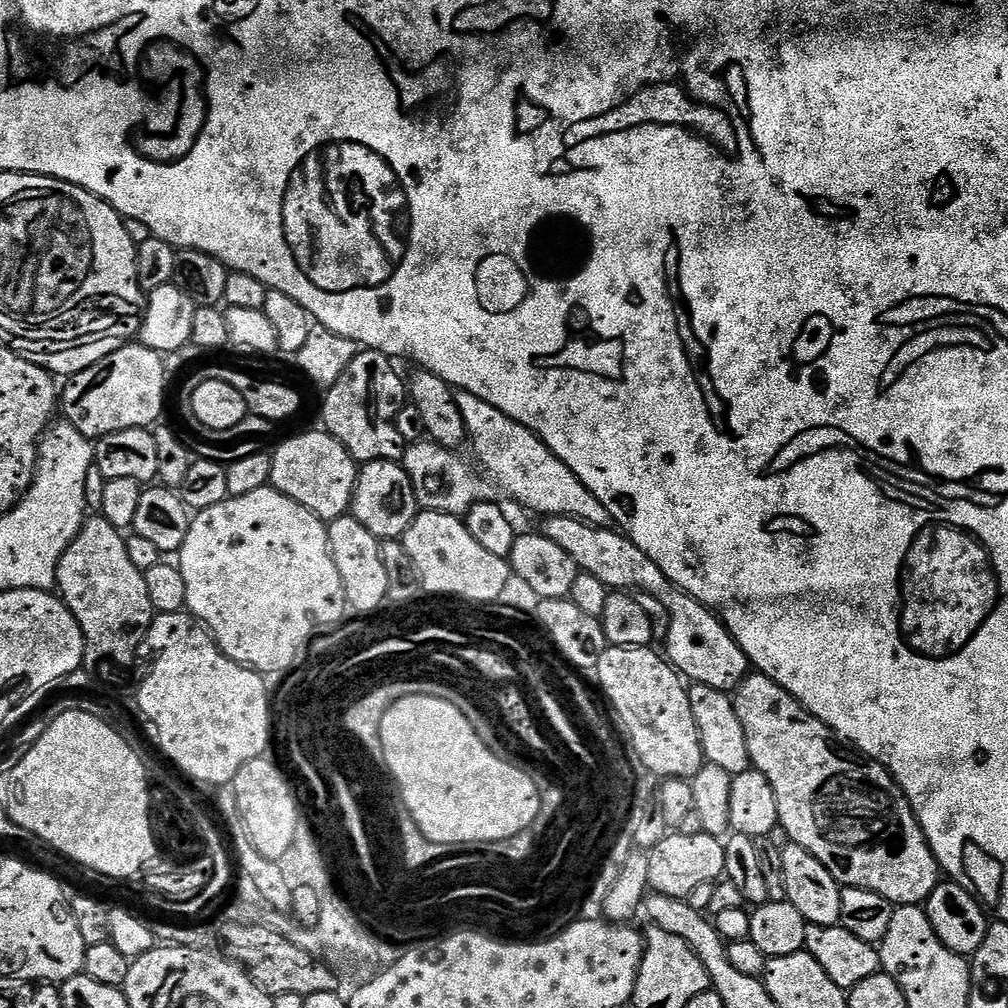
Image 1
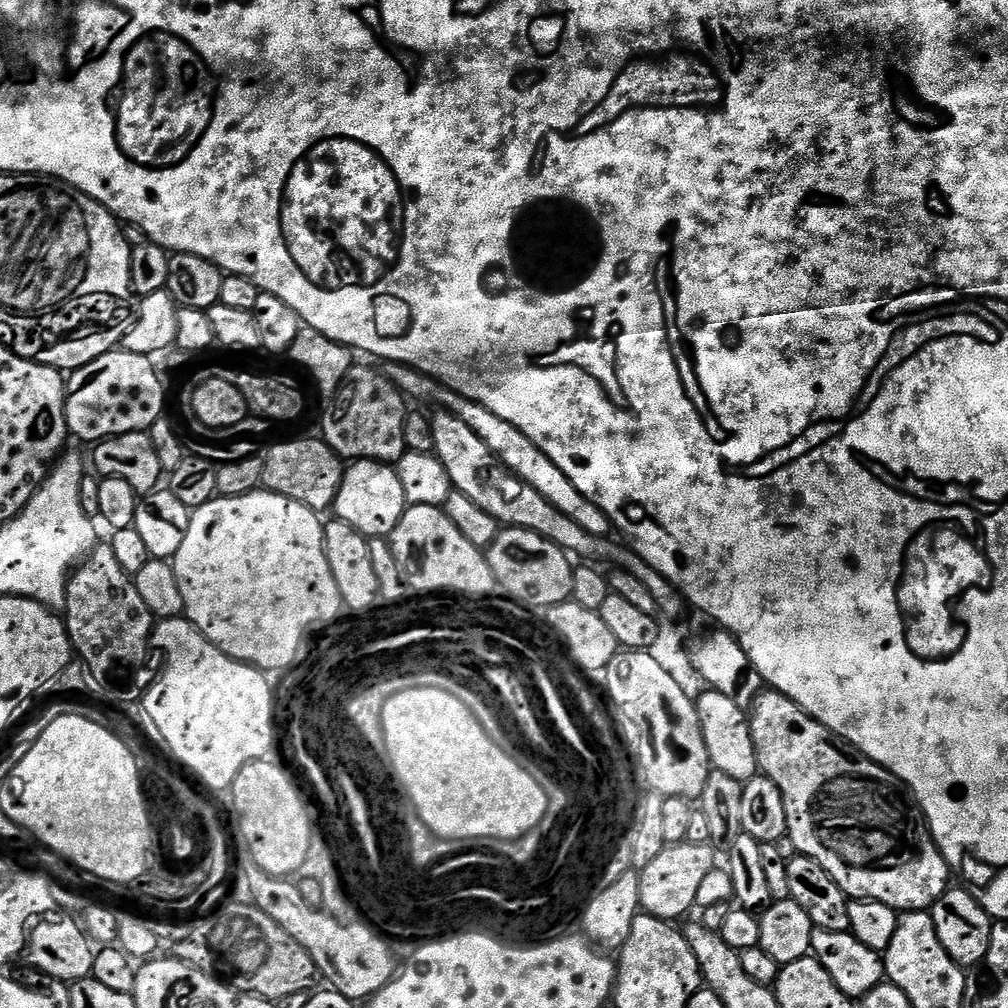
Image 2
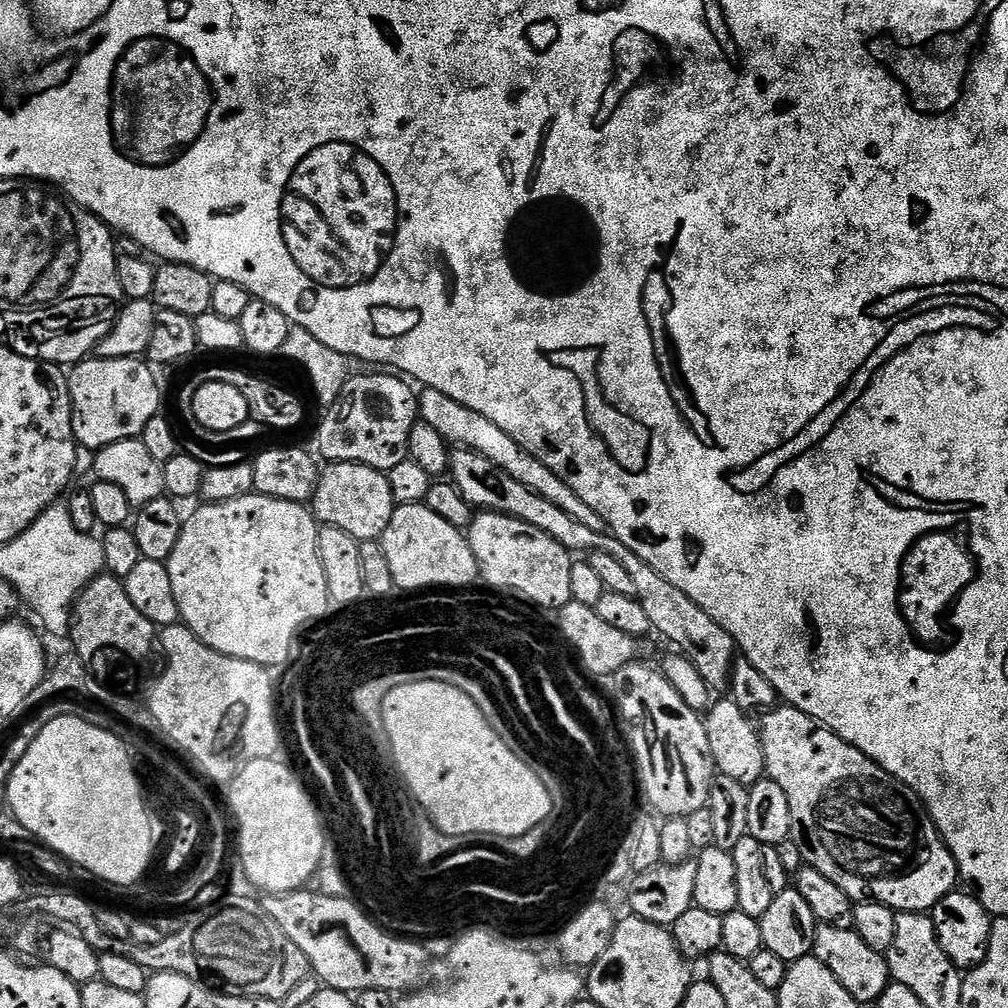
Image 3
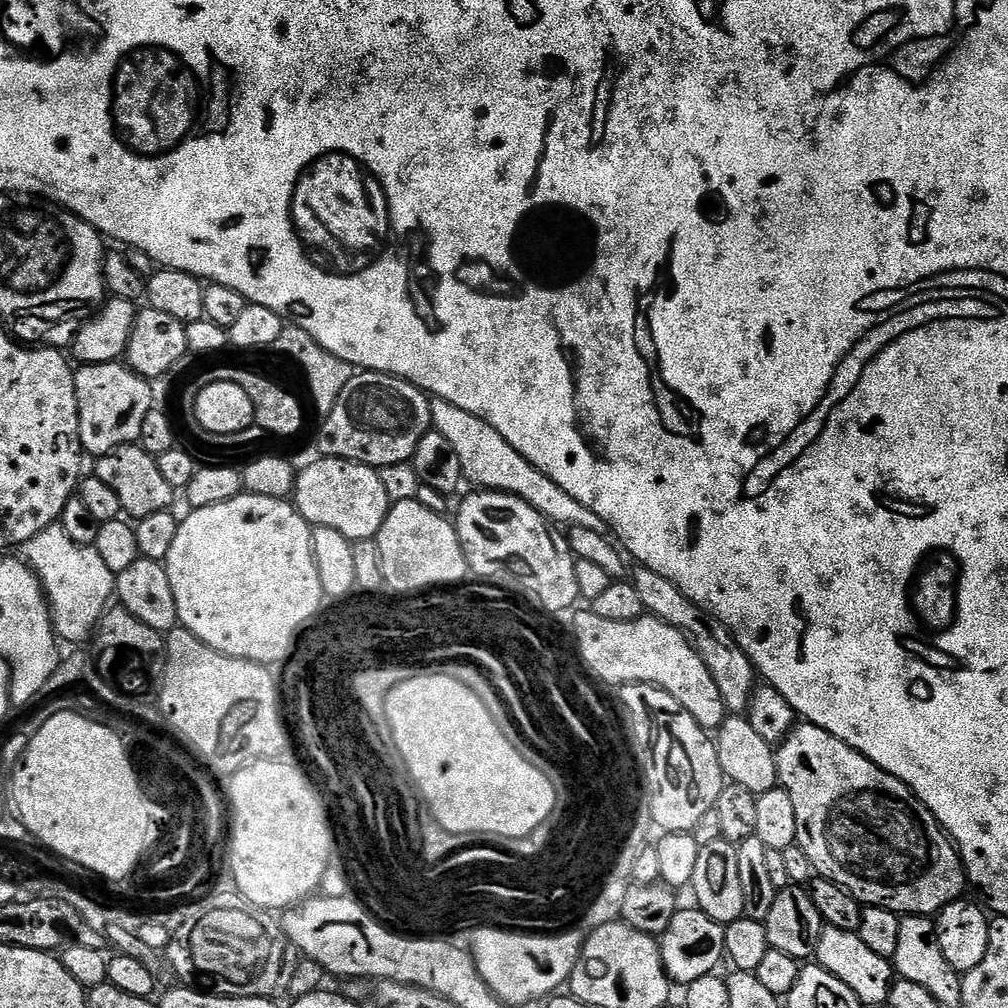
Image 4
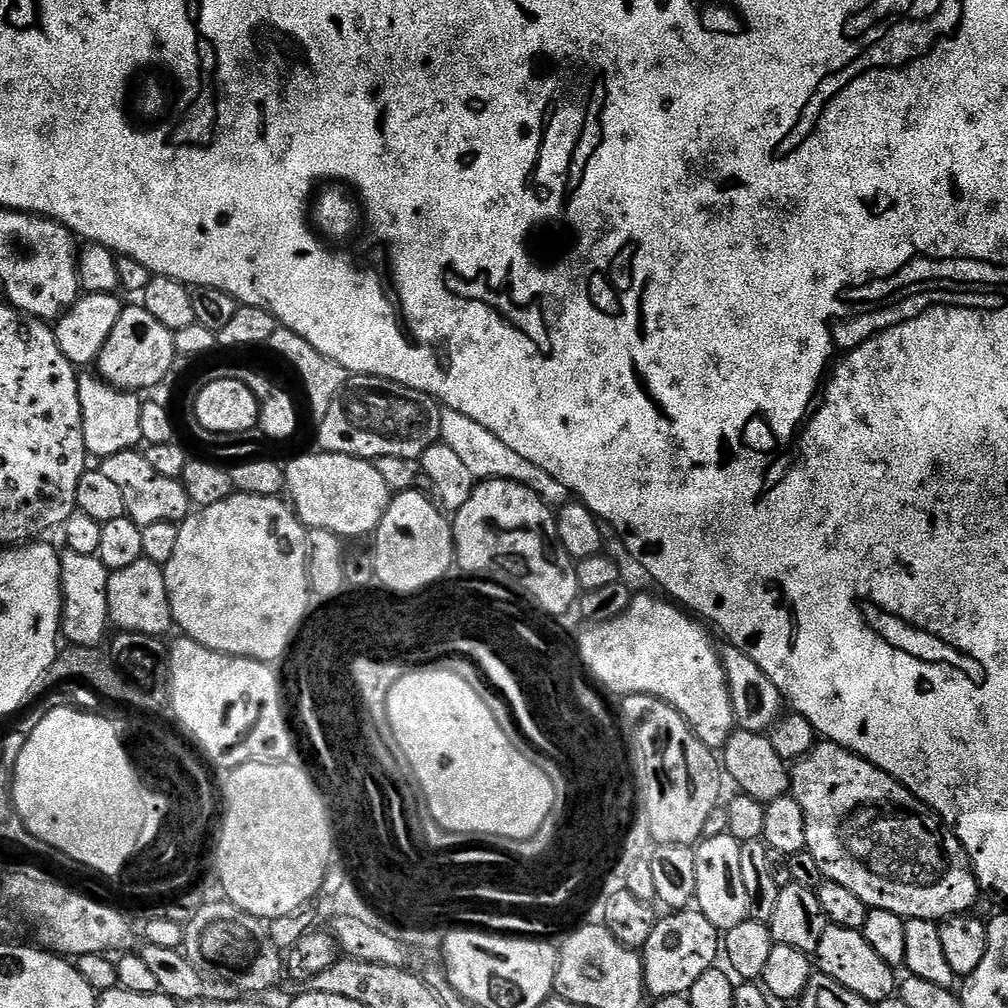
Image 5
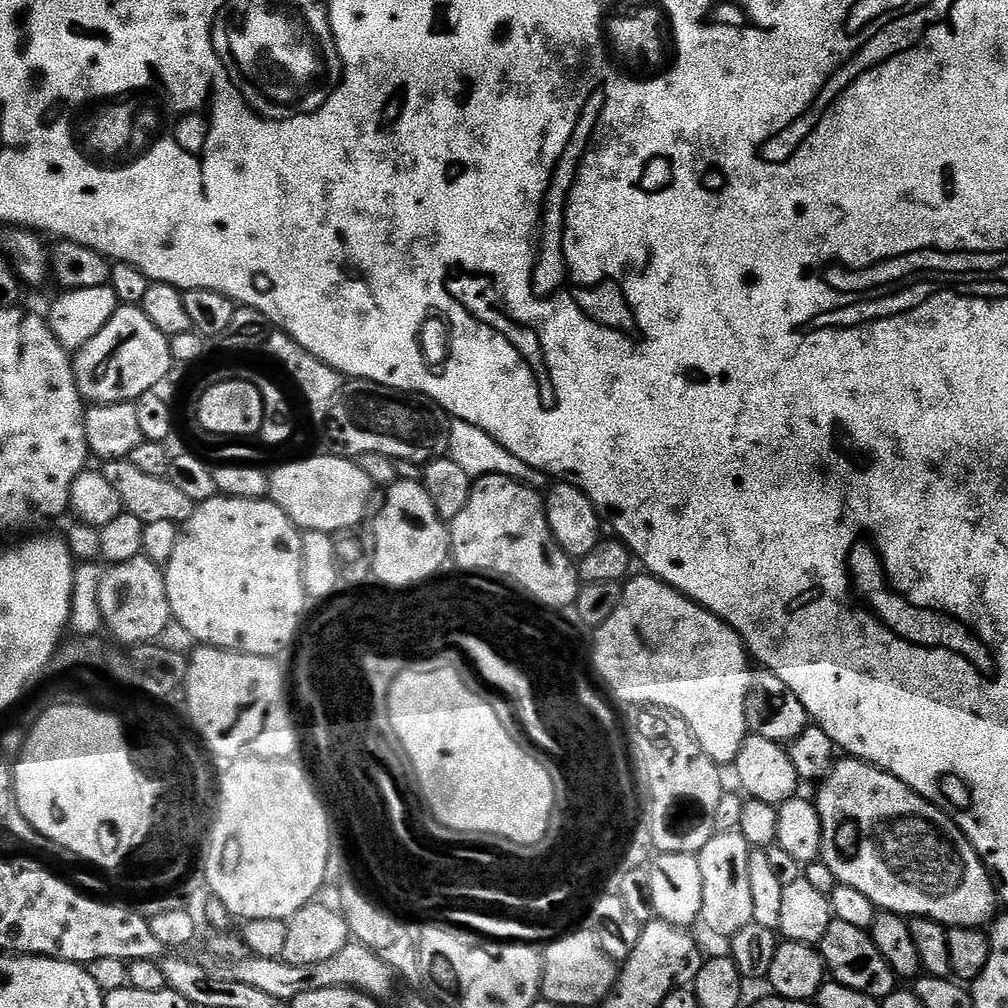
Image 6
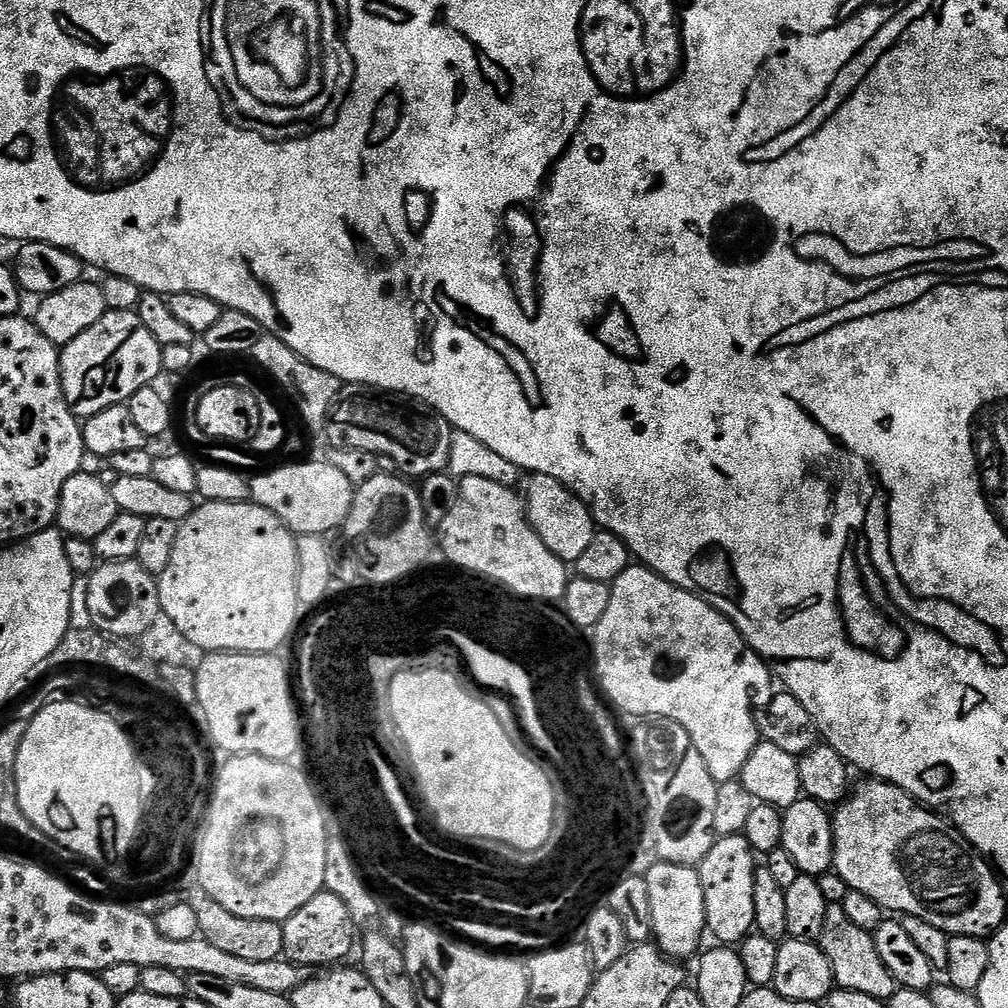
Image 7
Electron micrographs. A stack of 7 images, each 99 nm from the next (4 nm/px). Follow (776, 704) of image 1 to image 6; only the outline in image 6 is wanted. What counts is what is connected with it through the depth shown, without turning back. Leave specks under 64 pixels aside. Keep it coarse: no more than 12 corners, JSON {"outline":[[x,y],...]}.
{"outline":[[837,759],[820,860],[880,912],[983,929],[998,888],[952,817]]}

